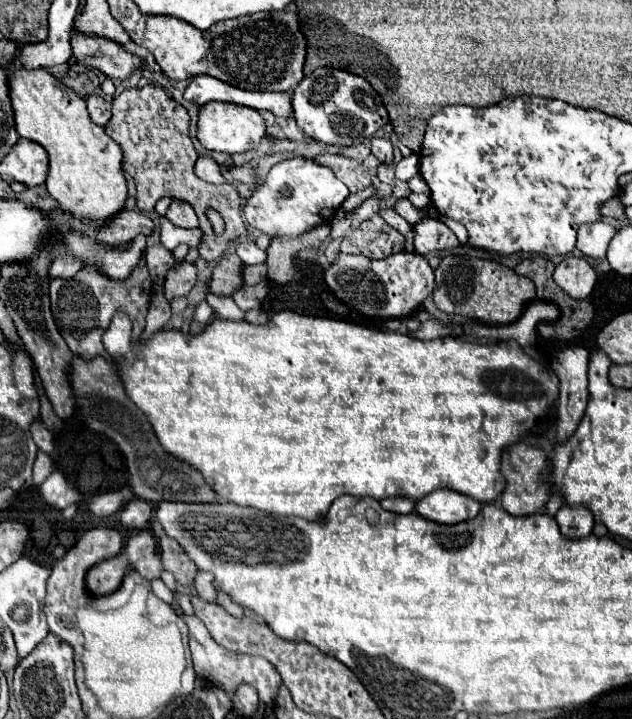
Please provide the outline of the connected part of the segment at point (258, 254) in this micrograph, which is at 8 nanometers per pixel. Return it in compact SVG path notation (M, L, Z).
M241 242L241 244L237 244L237 248L235 248L235 254L243 260L243 264L261 264L261 262L265 262L265 252L263 250L259 250L253 242Z

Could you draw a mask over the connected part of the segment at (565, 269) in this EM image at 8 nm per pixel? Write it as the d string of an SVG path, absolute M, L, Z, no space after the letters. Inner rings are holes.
M569 256L557 264L553 280L561 286L571 298L587 298L597 282L595 270L587 264L585 258Z

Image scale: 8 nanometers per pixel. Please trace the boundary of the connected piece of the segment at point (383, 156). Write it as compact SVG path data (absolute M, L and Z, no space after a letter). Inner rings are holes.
M373 138L371 140L371 152L383 164L389 164L393 160L393 144L389 142L389 138Z

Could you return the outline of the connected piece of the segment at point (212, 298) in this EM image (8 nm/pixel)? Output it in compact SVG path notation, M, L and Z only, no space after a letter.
M213 292L207 294L209 304L215 308L219 318L229 318L229 320L243 320L245 312L237 308L237 304L233 302L233 296L217 296Z

